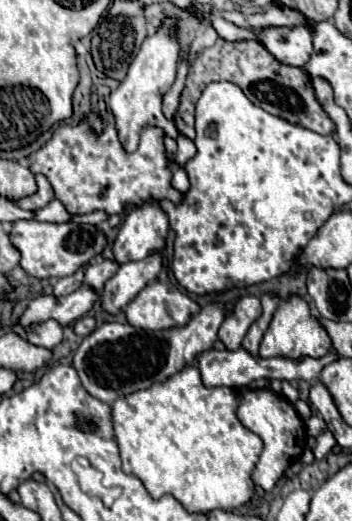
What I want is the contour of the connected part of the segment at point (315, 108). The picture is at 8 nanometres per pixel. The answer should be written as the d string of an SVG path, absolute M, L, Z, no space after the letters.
M217 39L217 43L209 49L205 49L189 67L187 83L181 93L181 105L173 117L175 127L181 135L195 139L193 119L195 119L195 103L203 89L213 81L229 81L243 89L243 93L255 103L257 107L269 111L271 115L277 115L289 123L301 125L305 129L311 129L319 135L333 135L335 123L327 117L319 101L315 99L311 77L299 69L285 63L279 63L259 41L235 41L227 43L223 39Z

